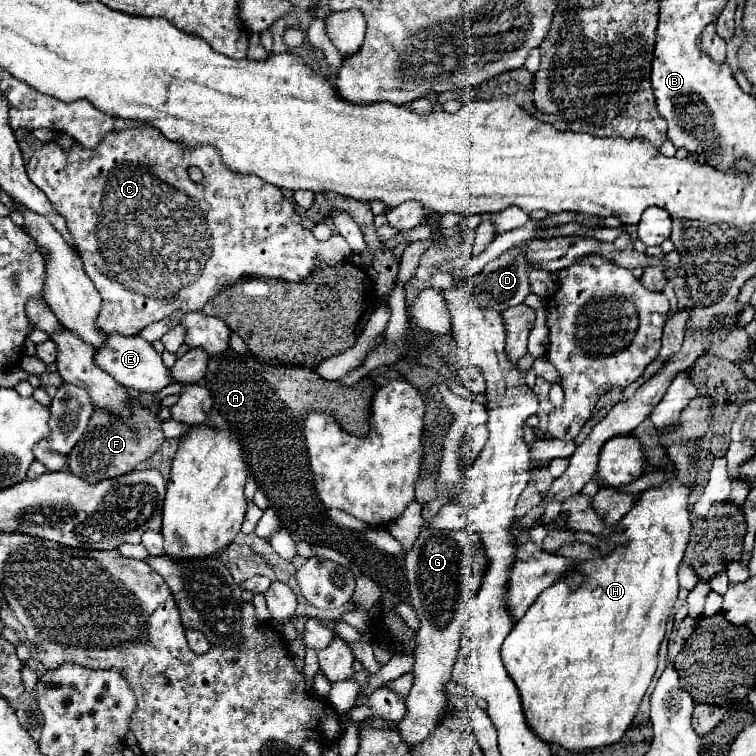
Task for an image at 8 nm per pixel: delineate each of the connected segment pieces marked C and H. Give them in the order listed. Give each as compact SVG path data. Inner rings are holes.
M142 123L138 127L132 127L132 129L108 133L108 137L104 137L104 141L100 141L100 145L96 149L84 149L82 145L76 145L76 143L70 149L60 149L54 141L44 143L26 161L26 173L32 179L32 183L46 193L52 207L66 219L66 227L68 227L70 235L74 237L74 245L76 245L76 249L78 249L78 253L84 261L84 271L102 295L102 309L100 309L98 325L100 325L100 329L104 329L104 333L138 335L144 327L148 327L154 321L160 321L160 319L168 317L172 311L178 311L178 309L182 309L186 313L188 311L200 311L204 307L204 303L210 301L220 289L236 283L242 277L276 277L276 279L284 279L284 281L302 281L312 273L312 269L320 261L324 261L328 265L338 265L340 261L348 259L350 253L352 253L348 243L340 235L332 235L330 241L326 241L326 243L316 241L312 231L304 229L302 219L296 213L292 201L290 201L290 209L286 207L286 197L282 195L282 191L276 185L268 185L266 181L262 181L260 177L254 177L254 175L242 175L242 173L230 171L224 165L224 161L220 159L218 149L214 149L214 147L198 145L194 149L188 149L182 143L166 139L156 127L146 125L146 123ZM192 165L200 165L200 171L204 175L202 183L192 183L188 179L188 169Z
M668 457L666 461L664 471L670 475L670 481L640 495L630 513L618 523L624 531L618 531L608 539L618 543L610 557L602 559L598 549L594 549L594 561L576 563L576 571L584 573L588 583L576 591L568 589L566 579L548 587L514 625L502 645L502 661L518 687L526 723L544 743L556 743L574 753L618 743L634 723L642 697L652 683L658 667L658 649L666 633L666 621L678 597L676 571L690 537L688 497L696 479L696 461L690 467L686 485L680 481L678 471Z

